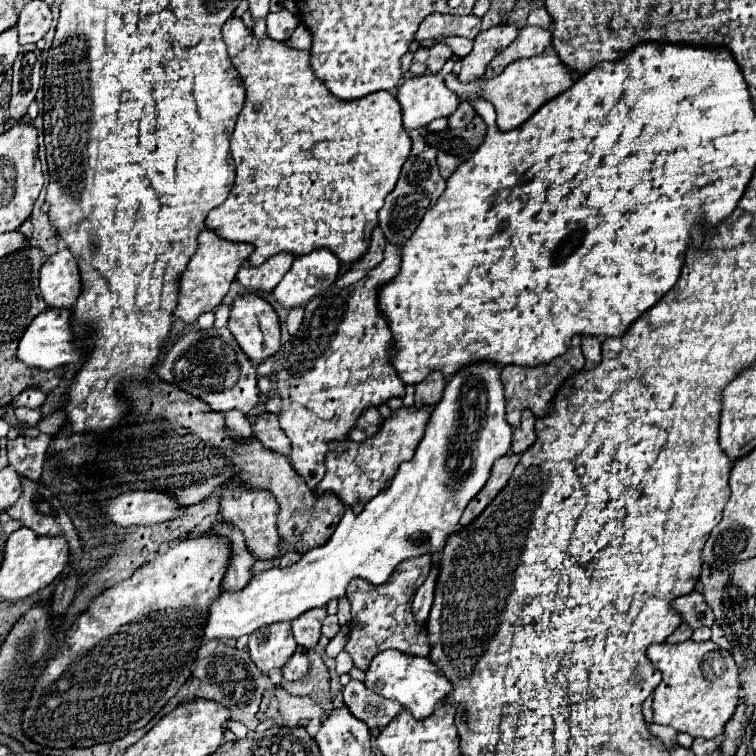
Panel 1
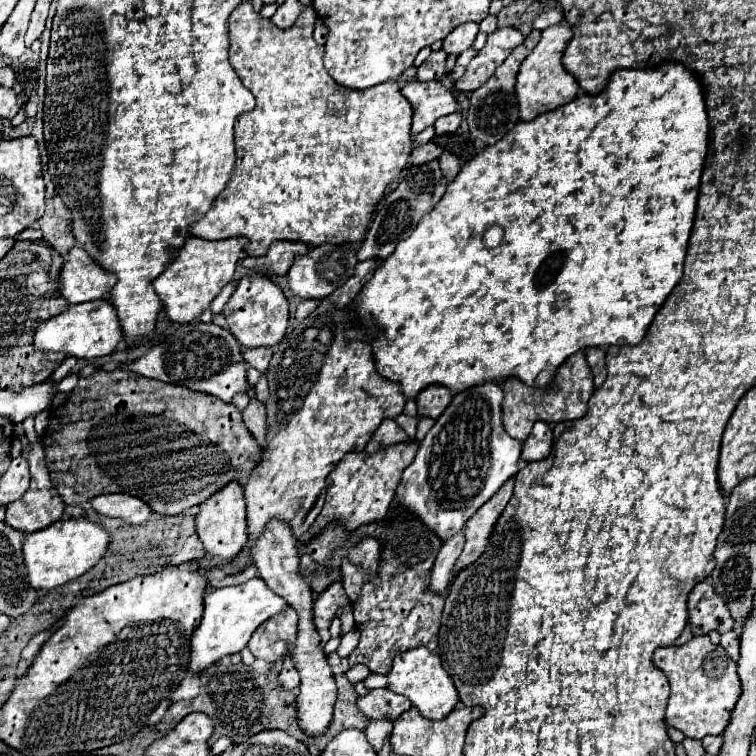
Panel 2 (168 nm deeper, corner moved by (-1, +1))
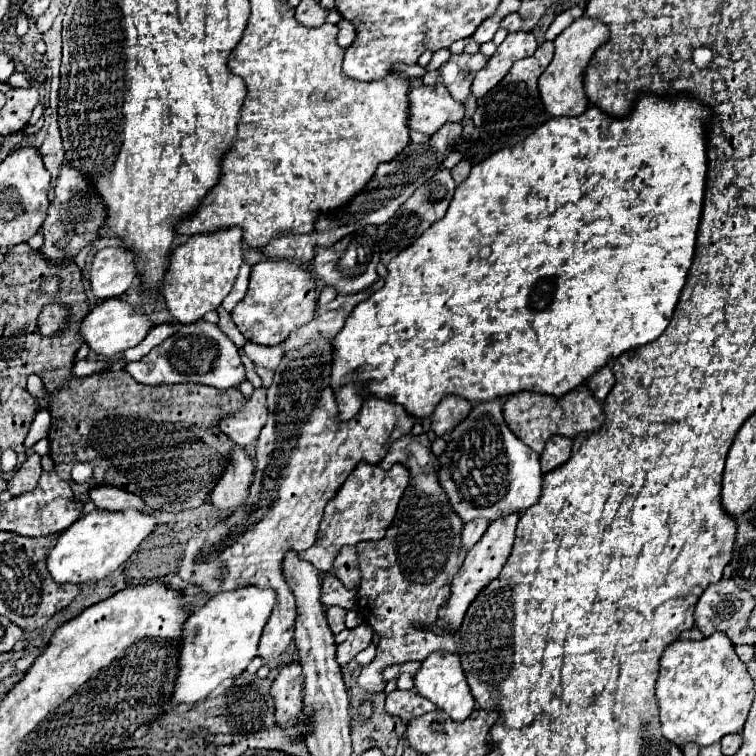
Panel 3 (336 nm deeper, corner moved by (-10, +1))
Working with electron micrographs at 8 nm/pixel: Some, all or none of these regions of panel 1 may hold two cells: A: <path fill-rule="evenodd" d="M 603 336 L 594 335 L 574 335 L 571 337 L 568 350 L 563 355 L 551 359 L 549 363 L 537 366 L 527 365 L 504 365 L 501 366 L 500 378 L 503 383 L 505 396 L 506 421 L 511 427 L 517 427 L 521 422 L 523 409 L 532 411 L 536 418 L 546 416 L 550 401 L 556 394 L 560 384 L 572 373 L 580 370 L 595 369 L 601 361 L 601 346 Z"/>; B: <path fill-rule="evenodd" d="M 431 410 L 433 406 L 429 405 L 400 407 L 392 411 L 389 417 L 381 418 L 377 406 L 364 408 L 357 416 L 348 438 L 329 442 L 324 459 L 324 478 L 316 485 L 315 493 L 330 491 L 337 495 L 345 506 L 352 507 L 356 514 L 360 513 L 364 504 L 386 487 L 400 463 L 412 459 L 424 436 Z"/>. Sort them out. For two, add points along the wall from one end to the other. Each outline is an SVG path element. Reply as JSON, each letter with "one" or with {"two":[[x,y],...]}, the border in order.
{"A":{"two":[[581,336],[580,350],[584,357],[583,369]]},"B":{"two":[[381,418],[373,433],[363,440],[354,441],[348,439]]}}

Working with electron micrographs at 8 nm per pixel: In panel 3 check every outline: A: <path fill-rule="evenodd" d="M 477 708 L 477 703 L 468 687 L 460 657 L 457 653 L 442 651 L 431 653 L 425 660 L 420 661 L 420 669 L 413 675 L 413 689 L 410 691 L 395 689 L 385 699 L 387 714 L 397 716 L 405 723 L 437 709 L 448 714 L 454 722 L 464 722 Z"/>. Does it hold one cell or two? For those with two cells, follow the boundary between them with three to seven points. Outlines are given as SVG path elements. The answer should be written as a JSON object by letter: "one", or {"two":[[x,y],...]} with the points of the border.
{"A":{"two":[[412,690],[429,699],[436,709]]}}

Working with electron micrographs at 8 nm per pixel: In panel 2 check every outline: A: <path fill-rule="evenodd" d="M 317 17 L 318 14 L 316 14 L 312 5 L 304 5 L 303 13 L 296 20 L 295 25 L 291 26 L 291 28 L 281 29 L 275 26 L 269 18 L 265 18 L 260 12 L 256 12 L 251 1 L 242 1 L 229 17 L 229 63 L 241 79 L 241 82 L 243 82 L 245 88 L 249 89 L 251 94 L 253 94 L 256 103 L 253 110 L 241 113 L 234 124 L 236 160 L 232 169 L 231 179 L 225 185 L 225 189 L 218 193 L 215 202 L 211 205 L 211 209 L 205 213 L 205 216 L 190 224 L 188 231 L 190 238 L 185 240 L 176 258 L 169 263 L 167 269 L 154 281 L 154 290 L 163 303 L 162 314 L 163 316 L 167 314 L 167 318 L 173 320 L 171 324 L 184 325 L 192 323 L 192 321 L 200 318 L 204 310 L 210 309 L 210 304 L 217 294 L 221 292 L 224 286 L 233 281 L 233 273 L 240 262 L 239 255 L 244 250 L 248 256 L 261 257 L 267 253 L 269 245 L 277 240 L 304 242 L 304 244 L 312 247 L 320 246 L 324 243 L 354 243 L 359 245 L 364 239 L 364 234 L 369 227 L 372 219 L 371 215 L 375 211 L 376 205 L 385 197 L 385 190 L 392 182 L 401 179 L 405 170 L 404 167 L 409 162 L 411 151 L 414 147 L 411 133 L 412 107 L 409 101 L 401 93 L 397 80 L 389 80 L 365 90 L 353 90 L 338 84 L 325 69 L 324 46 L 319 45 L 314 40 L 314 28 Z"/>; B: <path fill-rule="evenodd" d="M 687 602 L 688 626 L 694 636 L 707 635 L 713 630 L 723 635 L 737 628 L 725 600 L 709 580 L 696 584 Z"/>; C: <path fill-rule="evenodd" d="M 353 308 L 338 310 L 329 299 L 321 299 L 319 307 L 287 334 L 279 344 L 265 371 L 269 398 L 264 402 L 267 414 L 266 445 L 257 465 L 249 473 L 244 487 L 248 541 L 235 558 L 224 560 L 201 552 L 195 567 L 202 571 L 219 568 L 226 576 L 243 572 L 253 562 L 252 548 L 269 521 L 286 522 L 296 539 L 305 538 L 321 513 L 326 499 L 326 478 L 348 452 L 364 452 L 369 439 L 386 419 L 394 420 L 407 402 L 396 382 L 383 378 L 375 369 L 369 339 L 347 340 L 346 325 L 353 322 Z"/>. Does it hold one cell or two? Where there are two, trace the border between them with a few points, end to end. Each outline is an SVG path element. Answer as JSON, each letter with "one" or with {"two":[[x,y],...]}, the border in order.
{"A":{"two":[[190,236],[194,235],[199,238],[215,240],[241,235],[247,241],[244,249]]},"B":"one","C":"one"}

